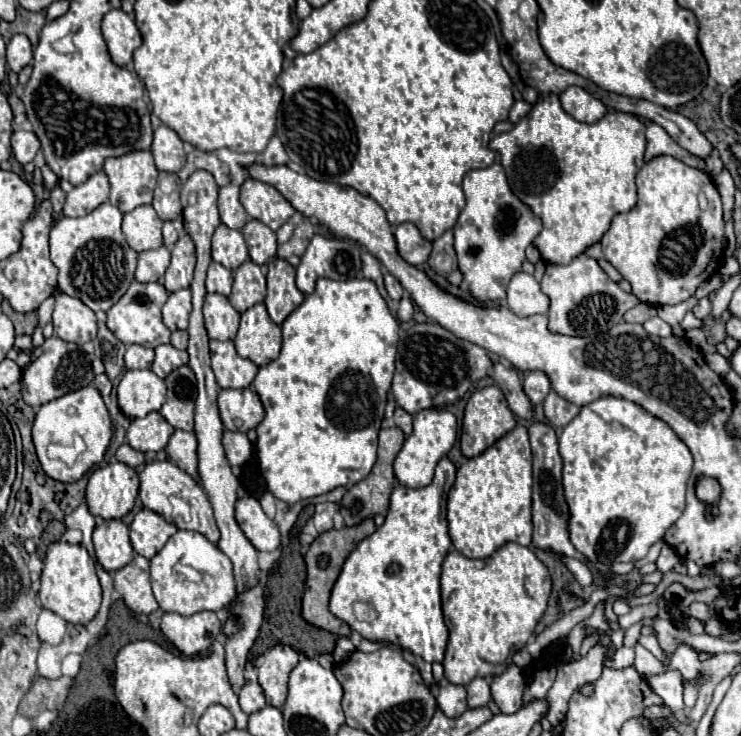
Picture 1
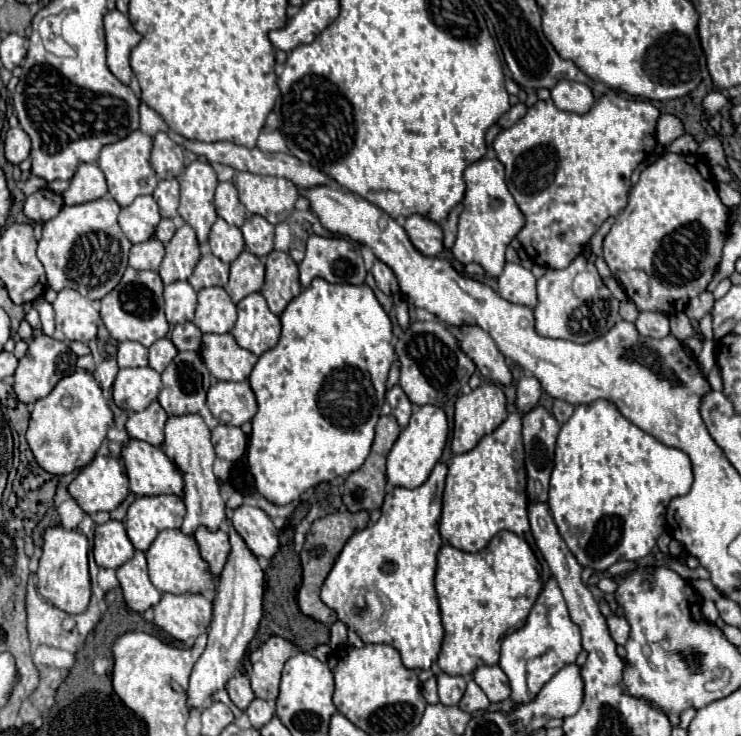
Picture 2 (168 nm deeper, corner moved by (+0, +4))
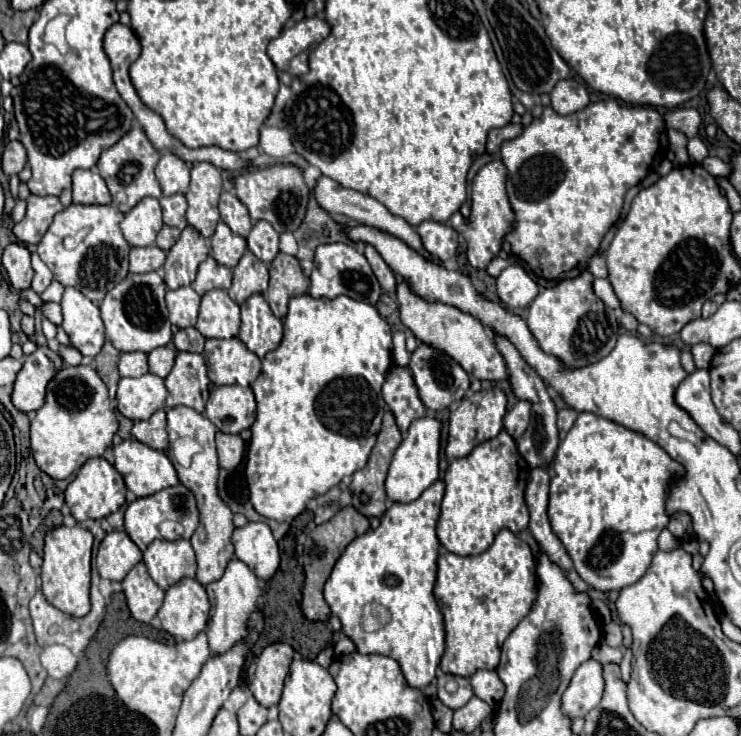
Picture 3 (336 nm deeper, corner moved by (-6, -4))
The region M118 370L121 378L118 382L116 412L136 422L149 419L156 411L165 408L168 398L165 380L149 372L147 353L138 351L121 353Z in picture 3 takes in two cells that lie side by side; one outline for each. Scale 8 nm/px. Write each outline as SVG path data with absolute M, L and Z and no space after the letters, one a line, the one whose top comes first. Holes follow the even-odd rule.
M138 351L121 353L118 370L121 378L145 375L149 372L148 354Z
M148 372L141 377L123 377L118 382L116 412L132 422L149 419L165 408L168 390L165 380Z

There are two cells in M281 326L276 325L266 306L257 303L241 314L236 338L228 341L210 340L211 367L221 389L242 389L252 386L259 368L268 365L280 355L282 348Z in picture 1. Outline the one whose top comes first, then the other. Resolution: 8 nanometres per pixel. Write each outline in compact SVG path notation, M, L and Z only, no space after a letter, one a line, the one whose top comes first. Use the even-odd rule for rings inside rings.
M257 303L241 314L233 343L240 357L250 359L260 368L280 355L282 339L281 326L272 321L263 303Z
M210 340L211 367L221 389L242 389L252 386L259 367L240 357L233 340Z

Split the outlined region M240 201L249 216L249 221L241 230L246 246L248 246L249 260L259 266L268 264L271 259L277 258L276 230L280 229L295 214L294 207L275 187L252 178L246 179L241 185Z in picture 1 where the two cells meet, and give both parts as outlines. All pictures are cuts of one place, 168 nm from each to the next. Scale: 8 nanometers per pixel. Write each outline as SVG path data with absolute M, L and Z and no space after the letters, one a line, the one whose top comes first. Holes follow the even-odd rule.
M257 179L244 181L240 201L249 218L262 221L275 232L295 214L294 207L275 187Z
M249 218L241 232L248 246L249 260L262 266L277 258L276 232L262 221Z

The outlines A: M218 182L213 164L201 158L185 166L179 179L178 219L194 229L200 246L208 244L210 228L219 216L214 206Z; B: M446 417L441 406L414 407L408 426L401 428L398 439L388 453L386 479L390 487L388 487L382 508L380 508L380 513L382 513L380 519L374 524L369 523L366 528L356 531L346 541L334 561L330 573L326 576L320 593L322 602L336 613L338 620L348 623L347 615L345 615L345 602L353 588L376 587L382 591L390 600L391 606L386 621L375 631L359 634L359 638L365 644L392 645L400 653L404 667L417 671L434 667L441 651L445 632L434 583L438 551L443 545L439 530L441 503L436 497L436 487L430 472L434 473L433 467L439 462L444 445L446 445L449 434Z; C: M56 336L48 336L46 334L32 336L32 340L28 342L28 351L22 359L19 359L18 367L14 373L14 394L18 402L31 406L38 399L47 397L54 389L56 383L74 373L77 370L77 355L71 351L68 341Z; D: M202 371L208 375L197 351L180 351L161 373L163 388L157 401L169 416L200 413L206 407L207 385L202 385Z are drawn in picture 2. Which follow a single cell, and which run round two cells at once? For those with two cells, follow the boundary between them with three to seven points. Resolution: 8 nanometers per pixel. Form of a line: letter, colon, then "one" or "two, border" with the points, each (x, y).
A: one
B: two, border (430, 479), (414, 488), (406, 488), (404, 486), (390, 487)
C: one
D: one

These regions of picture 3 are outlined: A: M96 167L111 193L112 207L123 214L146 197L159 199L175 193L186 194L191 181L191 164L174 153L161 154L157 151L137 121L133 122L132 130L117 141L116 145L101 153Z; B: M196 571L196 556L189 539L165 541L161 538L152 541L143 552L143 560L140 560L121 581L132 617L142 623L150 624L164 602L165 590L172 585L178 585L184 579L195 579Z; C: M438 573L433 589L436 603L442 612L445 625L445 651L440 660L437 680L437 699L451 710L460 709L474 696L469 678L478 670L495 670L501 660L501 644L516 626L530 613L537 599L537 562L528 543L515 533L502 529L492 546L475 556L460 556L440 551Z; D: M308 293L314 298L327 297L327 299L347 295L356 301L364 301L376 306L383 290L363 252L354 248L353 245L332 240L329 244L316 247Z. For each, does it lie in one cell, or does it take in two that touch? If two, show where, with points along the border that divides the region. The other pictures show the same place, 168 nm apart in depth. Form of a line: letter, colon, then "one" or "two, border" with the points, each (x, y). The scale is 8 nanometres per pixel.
A: two, border (161, 154), (155, 164), (154, 175), (163, 195)
B: two, border (143, 560), (142, 562), (149, 576), (164, 590)
C: two, border (440, 672), (454, 674), (468, 678)
D: one

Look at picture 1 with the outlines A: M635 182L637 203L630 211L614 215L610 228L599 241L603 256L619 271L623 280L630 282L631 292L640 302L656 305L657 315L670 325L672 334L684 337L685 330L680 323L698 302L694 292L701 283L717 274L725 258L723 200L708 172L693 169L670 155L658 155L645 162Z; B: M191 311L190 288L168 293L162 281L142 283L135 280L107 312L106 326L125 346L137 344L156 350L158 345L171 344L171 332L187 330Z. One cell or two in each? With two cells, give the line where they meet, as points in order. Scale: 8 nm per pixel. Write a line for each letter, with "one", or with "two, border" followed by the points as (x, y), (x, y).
A: two, border (693, 296), (675, 304), (658, 303), (656, 305)
B: two, border (169, 293), (160, 311), (163, 324), (170, 332)

